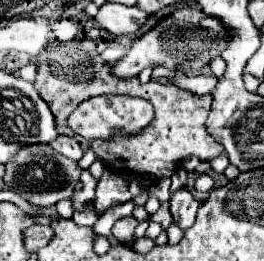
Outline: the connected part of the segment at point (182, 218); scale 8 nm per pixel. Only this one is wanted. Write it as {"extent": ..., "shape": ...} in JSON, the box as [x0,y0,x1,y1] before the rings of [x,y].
{"extent":[170,187,200,229],"shape":[[[180,187],[172,193],[172,199],[170,199],[170,211],[176,219],[176,223],[182,227],[182,229],[188,229],[194,219],[196,219],[196,211],[200,207],[200,201],[192,197],[192,193],[186,189],[186,187]]]}

